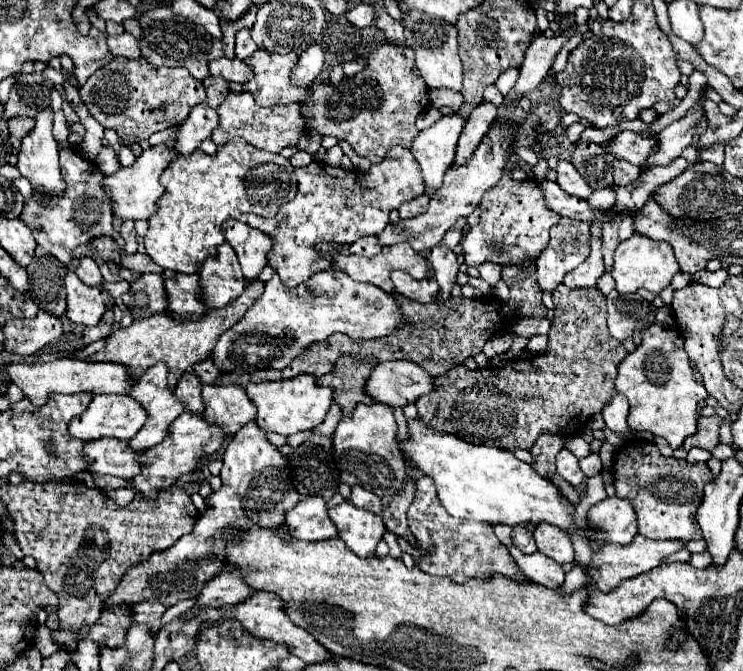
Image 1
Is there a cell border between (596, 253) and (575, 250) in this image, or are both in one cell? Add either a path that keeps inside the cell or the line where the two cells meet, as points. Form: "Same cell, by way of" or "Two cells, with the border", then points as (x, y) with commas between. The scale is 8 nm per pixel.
Two cells, with the border (563, 283), (564, 277), (588, 258), (591, 251), (592, 237)

